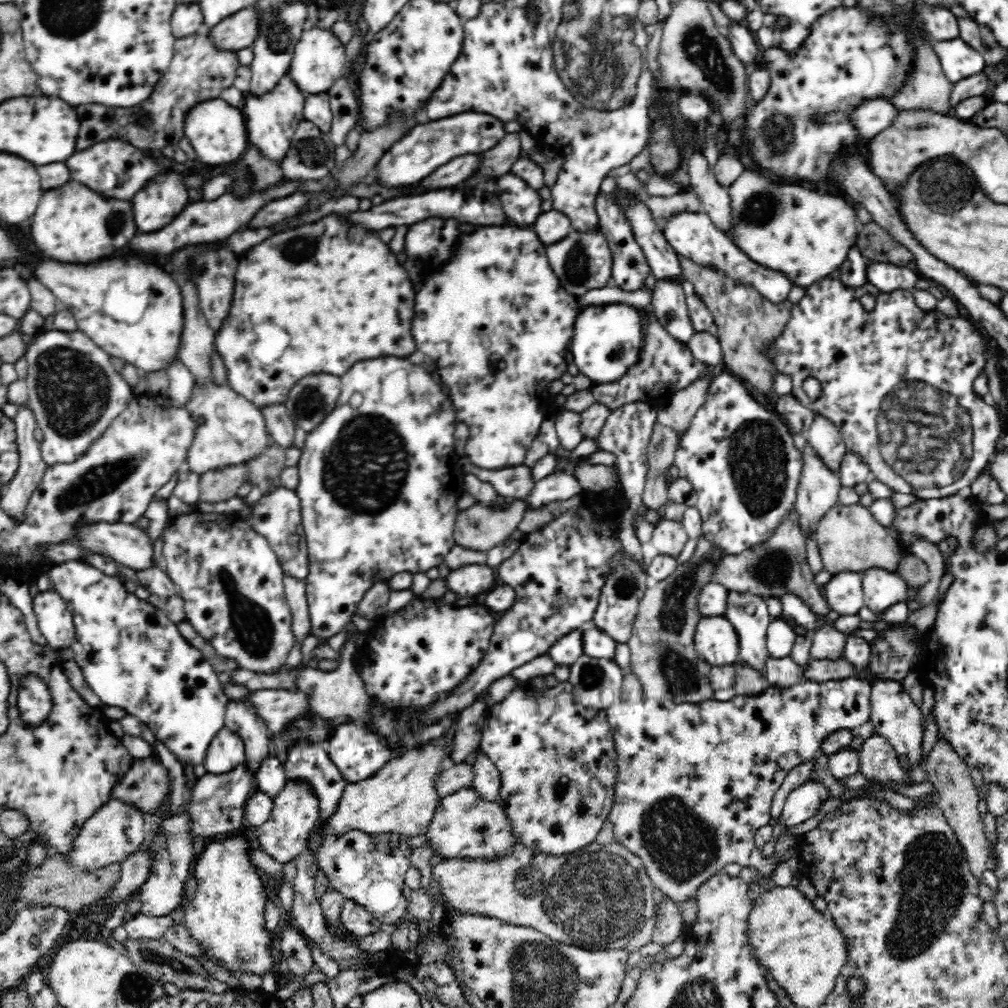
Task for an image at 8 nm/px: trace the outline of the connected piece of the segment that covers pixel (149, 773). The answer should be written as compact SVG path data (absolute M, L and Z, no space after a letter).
M150 757L135 759L127 772L115 780L110 799L125 802L141 812L154 812L170 795L170 778L164 765Z

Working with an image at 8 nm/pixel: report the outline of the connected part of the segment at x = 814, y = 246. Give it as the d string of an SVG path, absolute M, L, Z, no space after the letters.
M749 167L727 190L732 200L732 216L735 223L732 242L757 263L786 273L794 285L806 288L820 279L829 277L830 272L842 266L844 258L859 238L858 212L854 206L850 206L841 190L836 194L818 194L800 188L800 185L776 186L770 184L758 172L752 172Z

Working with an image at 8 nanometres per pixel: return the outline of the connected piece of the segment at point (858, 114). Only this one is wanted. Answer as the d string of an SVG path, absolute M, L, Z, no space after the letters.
M868 100L854 110L852 123L860 131L860 136L868 141L886 128L894 126L898 116L900 109L892 101Z

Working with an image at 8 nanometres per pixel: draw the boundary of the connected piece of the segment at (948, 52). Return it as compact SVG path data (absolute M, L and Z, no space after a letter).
M961 38L943 41L931 39L930 43L951 83L975 75L986 66L982 54Z

